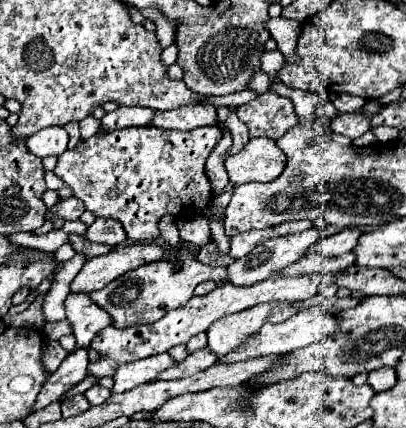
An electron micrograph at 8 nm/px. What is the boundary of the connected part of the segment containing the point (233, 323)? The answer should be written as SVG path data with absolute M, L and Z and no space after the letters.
M259 304L247 308L245 312L237 312L233 316L225 316L213 322L207 330L209 350L221 360L229 352L237 350L241 342L249 336L257 334L259 328L267 322L285 322L295 314L291 304Z

